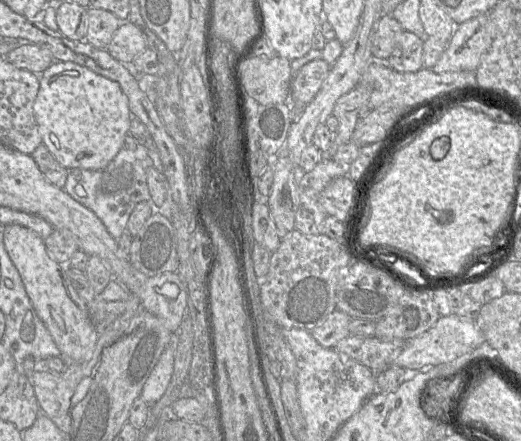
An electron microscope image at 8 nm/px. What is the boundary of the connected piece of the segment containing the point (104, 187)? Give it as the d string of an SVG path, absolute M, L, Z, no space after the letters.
M121 149L110 164L101 170L72 169L68 171L64 191L92 210L116 240L127 230L129 217L138 203L147 202L153 214L159 211L149 192L146 168L134 153L127 149Z

